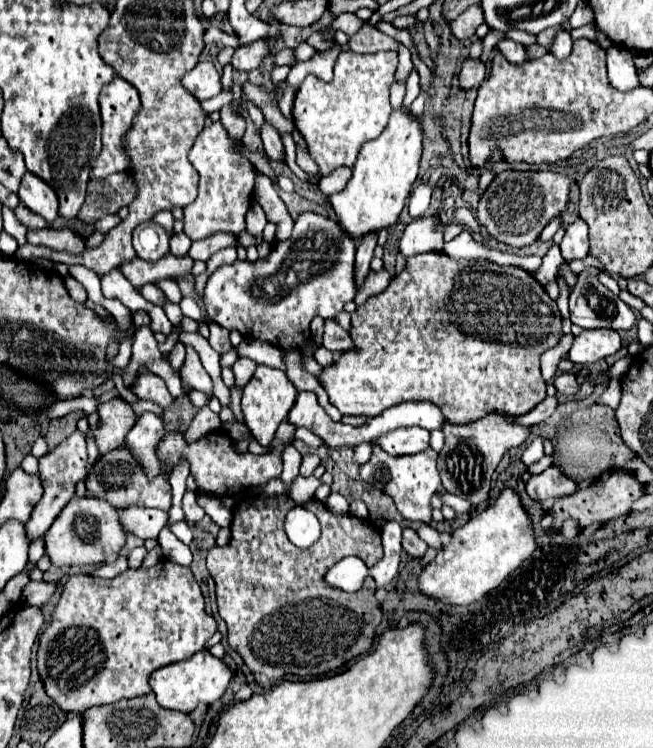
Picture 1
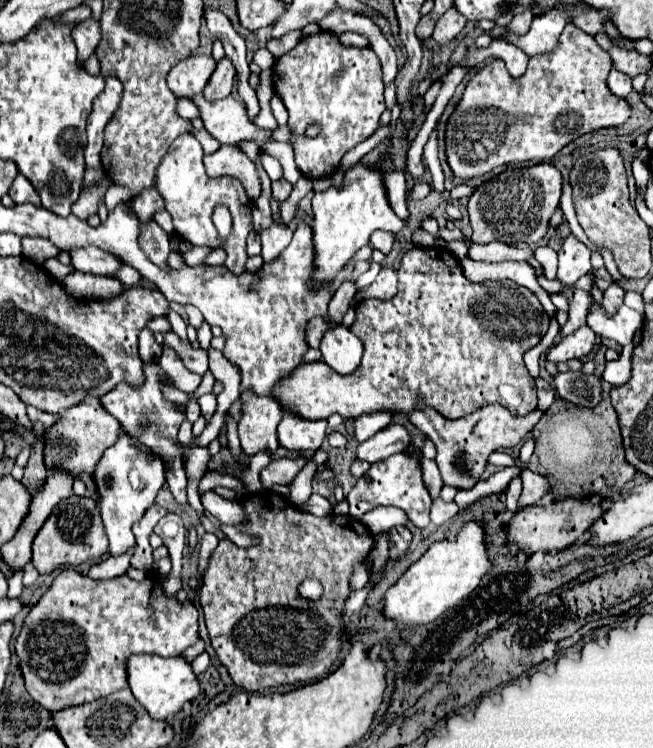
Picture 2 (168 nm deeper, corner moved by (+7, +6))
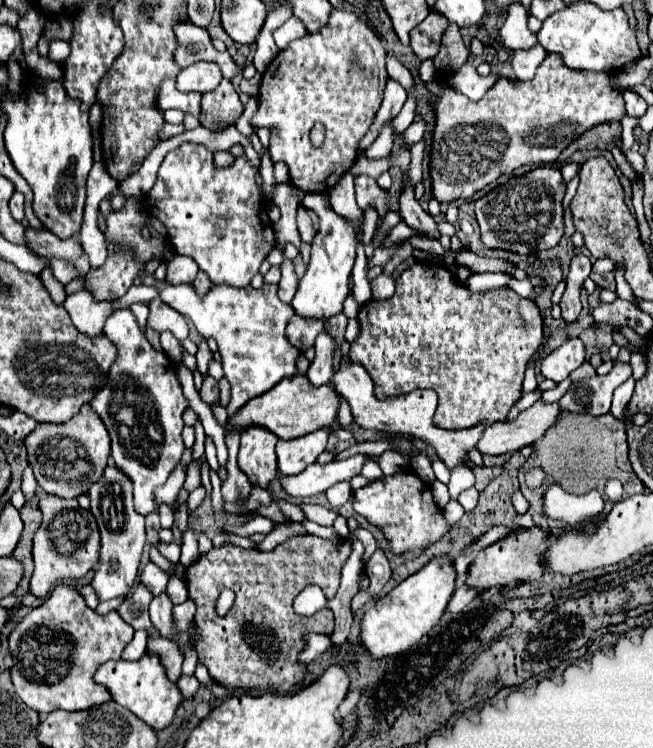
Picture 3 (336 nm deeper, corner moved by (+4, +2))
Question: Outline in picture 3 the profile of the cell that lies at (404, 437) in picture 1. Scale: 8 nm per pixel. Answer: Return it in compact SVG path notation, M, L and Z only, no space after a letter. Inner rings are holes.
M357 454L357 456L351 456L341 462L333 460L325 466L315 462L315 464L309 464L309 468L305 468L301 474L283 476L281 484L283 484L285 492L291 496L297 496L297 498L313 496L313 494L325 492L327 488L331 488L337 482L351 480L353 476L357 476L361 472L363 464L373 458L375 456L369 456L369 454Z

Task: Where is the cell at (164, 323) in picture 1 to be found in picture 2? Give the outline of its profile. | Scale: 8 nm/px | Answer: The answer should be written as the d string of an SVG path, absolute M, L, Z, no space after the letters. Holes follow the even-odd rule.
M174 332L164 334L164 344L172 346L180 354L184 366L190 372L196 372L200 376L204 376L208 372L208 354L204 350L194 350L190 346L190 342L180 342L180 338Z

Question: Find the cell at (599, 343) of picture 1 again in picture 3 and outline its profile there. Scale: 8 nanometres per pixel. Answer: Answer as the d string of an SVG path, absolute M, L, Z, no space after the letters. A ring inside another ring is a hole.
M571 338L541 360L541 374L545 378L561 382L569 376L571 370L579 368L583 362L585 362L585 346L579 338Z

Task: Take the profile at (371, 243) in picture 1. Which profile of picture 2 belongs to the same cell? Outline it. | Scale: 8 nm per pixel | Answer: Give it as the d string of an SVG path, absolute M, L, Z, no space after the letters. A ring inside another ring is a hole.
M344 282L344 284L340 284L340 288L336 290L336 294L332 296L330 306L328 306L328 314L324 316L324 320L326 320L332 328L336 328L336 326L342 324L342 318L344 318L344 314L348 312L348 308L350 308L350 298L352 298L354 294L356 294L354 282Z

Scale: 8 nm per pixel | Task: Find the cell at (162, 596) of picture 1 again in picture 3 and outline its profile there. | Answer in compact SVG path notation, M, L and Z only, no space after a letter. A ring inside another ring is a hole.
M57 584L49 594L49 598L41 606L33 608L9 636L9 650L15 660L15 666L11 668L11 678L19 698L39 714L49 714L57 708L87 710L103 702L109 702L111 692L103 684L97 684L93 676L97 668L107 660L121 658L121 652L133 640L133 632L135 632L133 626L125 624L125 620L121 620L117 610L111 610L109 614L101 616L85 604L85 598L77 592L77 588L69 584Z

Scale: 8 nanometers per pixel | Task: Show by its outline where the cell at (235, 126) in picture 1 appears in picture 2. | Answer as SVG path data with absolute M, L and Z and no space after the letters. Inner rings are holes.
M243 140L238 143L238 147L252 160L256 162L258 155L260 154L260 148L253 141Z

